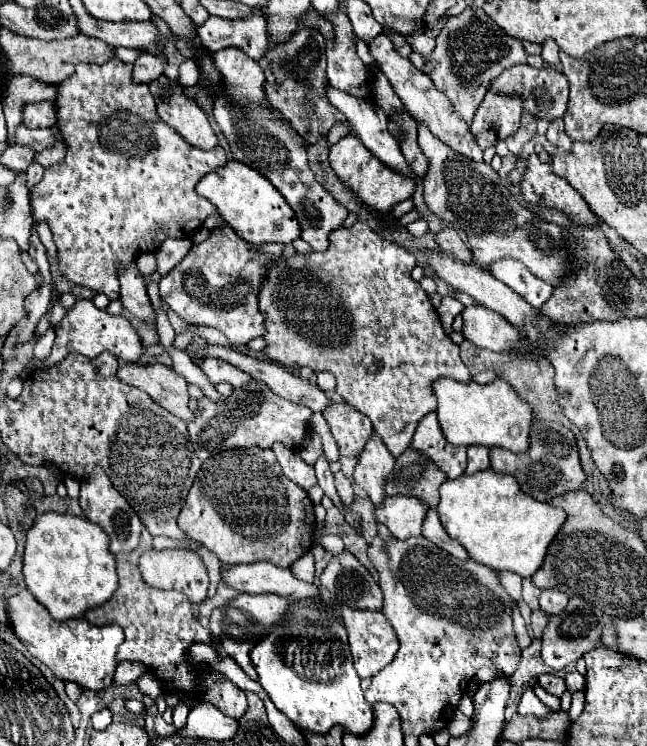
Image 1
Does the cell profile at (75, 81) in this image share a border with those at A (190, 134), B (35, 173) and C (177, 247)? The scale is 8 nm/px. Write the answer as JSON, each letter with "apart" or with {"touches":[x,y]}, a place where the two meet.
{"A":{"touches":[174,128]},"B":{"touches":[39,179]},"C":{"touches":[170,237]}}

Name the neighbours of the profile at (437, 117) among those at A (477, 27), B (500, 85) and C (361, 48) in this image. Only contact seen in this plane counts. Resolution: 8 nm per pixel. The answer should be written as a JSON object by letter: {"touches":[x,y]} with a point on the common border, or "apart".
{"A":{"touches":[446,97]},"B":"apart","C":{"touches":[370,55]}}

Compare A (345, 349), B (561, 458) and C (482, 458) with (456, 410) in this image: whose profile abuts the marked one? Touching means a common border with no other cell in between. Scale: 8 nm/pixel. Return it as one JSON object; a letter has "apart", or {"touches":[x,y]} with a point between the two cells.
{"A":{"touches":[445,377]},"B":{"touches":[517,452]},"C":{"touches":[479,445]}}

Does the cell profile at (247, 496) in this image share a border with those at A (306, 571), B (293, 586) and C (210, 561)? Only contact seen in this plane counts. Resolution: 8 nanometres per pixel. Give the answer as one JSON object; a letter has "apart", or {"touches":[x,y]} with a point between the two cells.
{"A":{"touches":[298,558]},"B":{"touches":[257,561]},"C":{"touches":[208,549]}}

